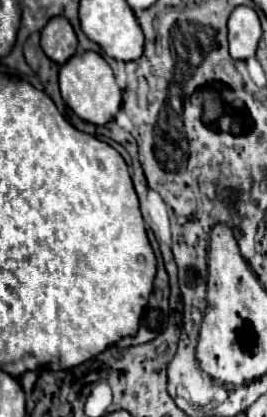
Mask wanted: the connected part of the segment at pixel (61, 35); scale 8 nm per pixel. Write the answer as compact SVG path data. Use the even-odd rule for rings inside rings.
M63 17L51 19L41 31L41 47L51 61L63 65L77 49L77 37L71 23Z

